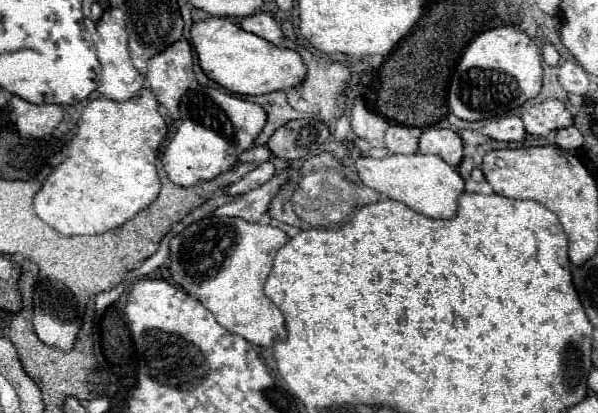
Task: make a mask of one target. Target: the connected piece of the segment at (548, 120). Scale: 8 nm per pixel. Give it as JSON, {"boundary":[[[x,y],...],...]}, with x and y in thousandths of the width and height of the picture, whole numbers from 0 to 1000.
{"boundary":[[[913,240],[903,254],[876,259],[873,293],[886,327],[916,327],[920,317],[960,303],[953,269],[933,240]]]}

